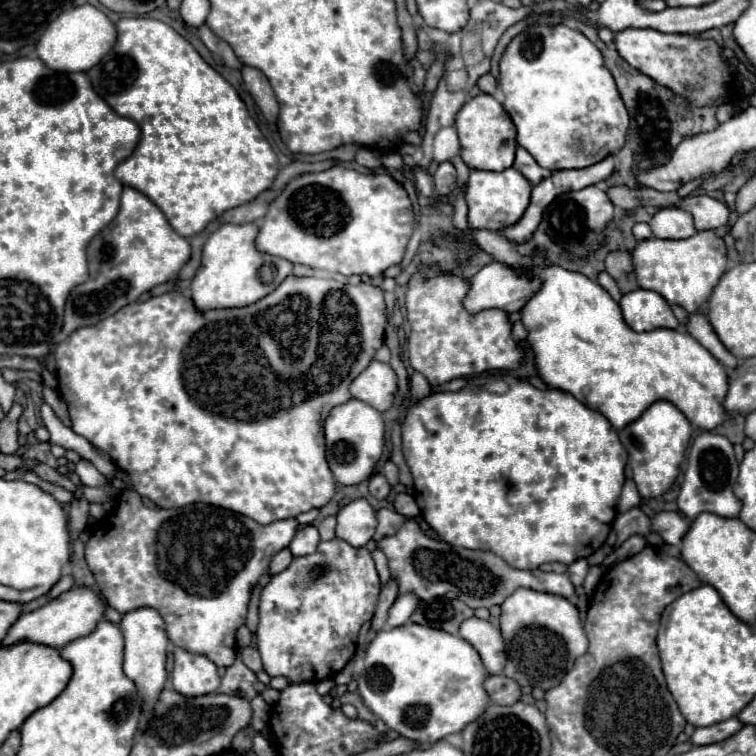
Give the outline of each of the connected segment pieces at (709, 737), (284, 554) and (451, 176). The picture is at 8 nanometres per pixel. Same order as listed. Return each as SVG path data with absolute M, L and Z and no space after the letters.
M729 718L723 722L717 722L713 726L705 726L705 728L695 728L693 736L691 736L691 744L693 746L705 746L711 742L721 742L725 738L729 738L731 734L735 734L743 724L737 718Z
M283 548L281 552L277 552L277 554L273 556L273 560L271 560L271 564L269 564L267 574L269 574L269 576L275 576L275 574L283 572L283 570L285 570L285 568L291 564L291 560L293 560L291 552L289 552L287 548Z
M441 162L437 172L433 174L437 194L449 194L455 188L455 176L457 176L455 166L451 162Z

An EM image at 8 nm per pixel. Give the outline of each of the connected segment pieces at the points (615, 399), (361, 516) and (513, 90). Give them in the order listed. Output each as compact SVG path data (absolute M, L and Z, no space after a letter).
M473 230L473 236L479 248L491 254L493 260L521 270L523 274L541 278L541 288L521 308L521 322L527 330L527 342L535 354L537 376L547 386L565 390L579 398L579 402L591 406L593 410L599 410L617 430L637 420L643 414L643 410L647 410L647 406L651 406L651 402L657 400L667 400L675 404L685 414L685 418L701 430L713 430L727 418L723 410L723 398L727 394L727 374L723 366L711 356L711 352L705 350L687 332L669 328L635 332L625 324L619 304L595 280L589 280L579 272L569 272L561 266L535 264L533 258L521 256L515 250L515 246L499 232Z
M359 498L339 510L335 536L359 548L359 546L365 546L373 538L375 526L377 526L377 516L373 508L369 506L367 500Z
M533 24L517 34L503 52L499 86L505 94L503 108L509 112L517 128L517 144L529 150L529 154L545 170L587 168L617 154L625 144L629 126L627 108L617 92L611 72L605 68L601 52L579 30L565 24Z

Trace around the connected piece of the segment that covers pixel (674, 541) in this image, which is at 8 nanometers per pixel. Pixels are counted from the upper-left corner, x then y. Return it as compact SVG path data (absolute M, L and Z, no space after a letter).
M659 512L651 518L651 522L653 522L653 530L659 532L665 544L671 546L681 544L683 534L687 534L687 526L689 526L689 522L677 512Z

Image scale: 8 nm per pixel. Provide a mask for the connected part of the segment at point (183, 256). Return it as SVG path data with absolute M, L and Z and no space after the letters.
M123 188L121 210L109 226L111 228L103 228L93 238L95 244L89 244L89 280L73 288L67 298L63 314L65 336L79 330L79 326L93 326L109 318L153 286L177 278L181 266L191 256L189 242L179 236L163 212L135 188Z

